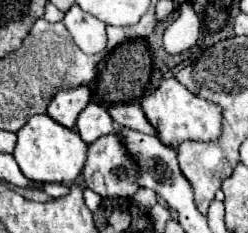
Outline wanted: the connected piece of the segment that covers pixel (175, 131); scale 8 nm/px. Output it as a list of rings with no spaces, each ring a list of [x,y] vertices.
[[[167,78],[161,82],[161,86],[151,94],[139,100],[145,116],[149,122],[157,128],[159,140],[177,148],[183,140],[217,140],[221,134],[221,108],[217,104],[209,104],[207,100],[201,100],[199,96],[191,94],[183,84],[179,84],[175,78]]]

